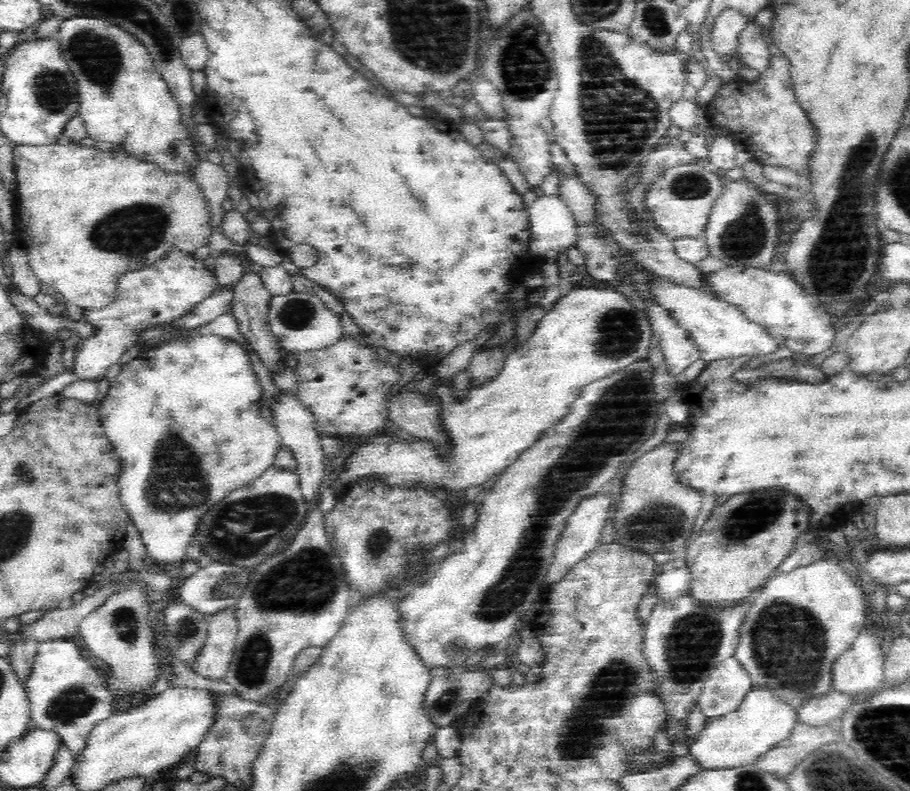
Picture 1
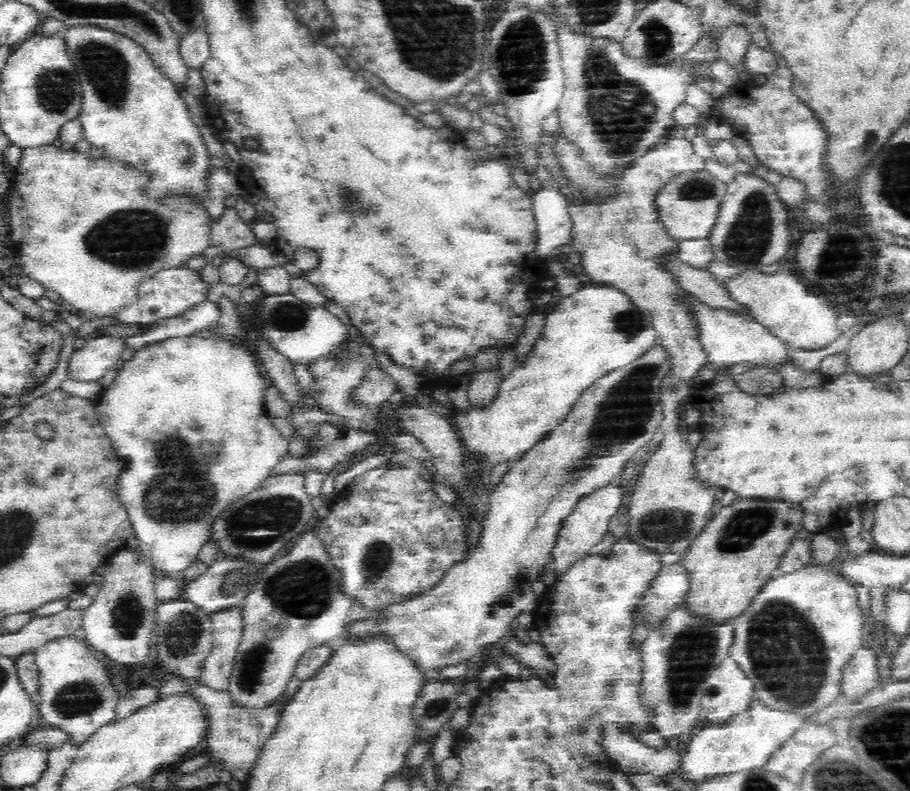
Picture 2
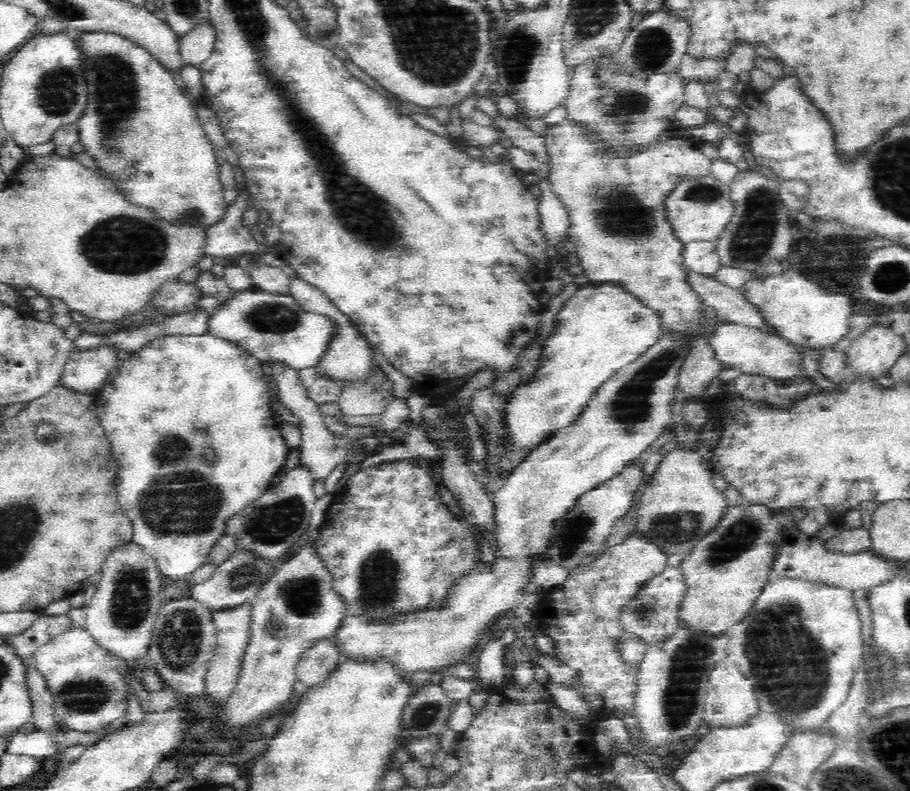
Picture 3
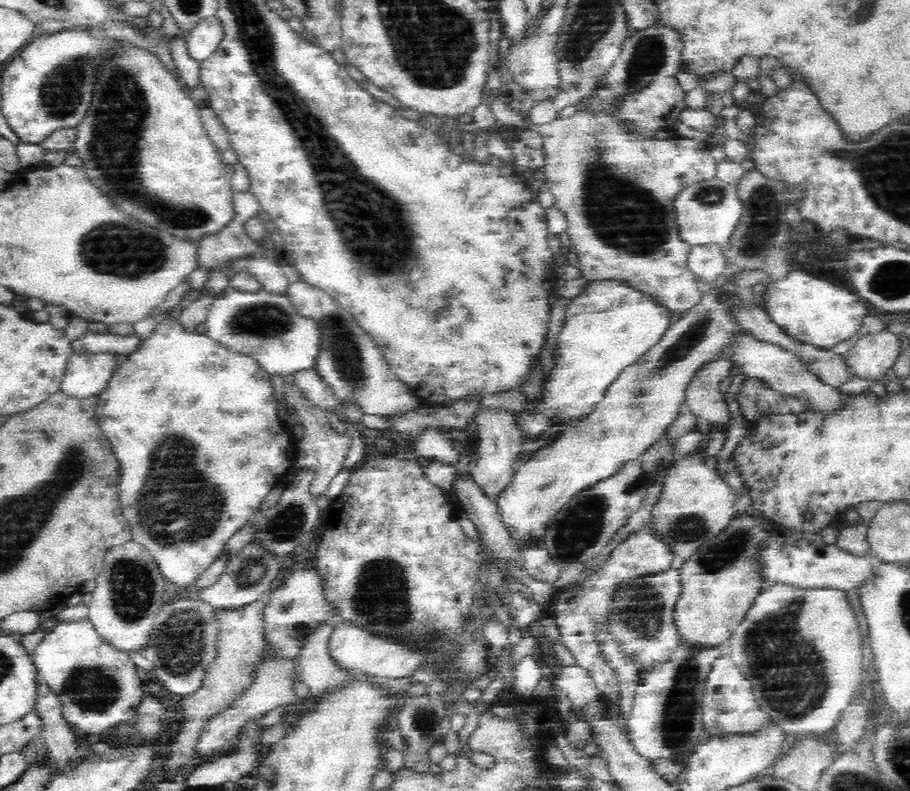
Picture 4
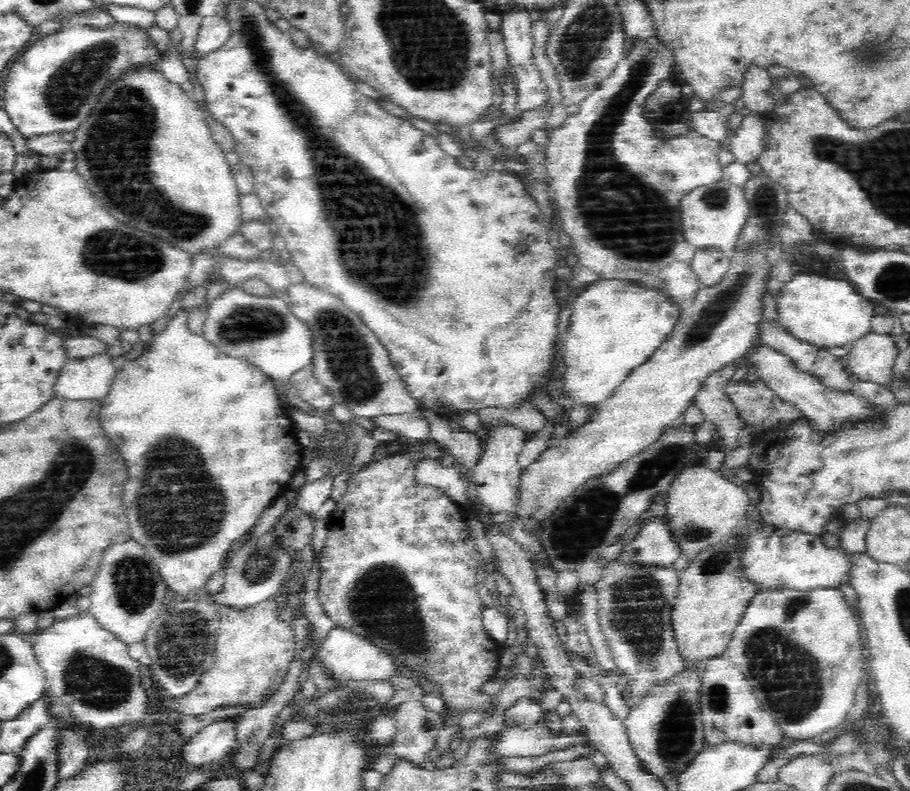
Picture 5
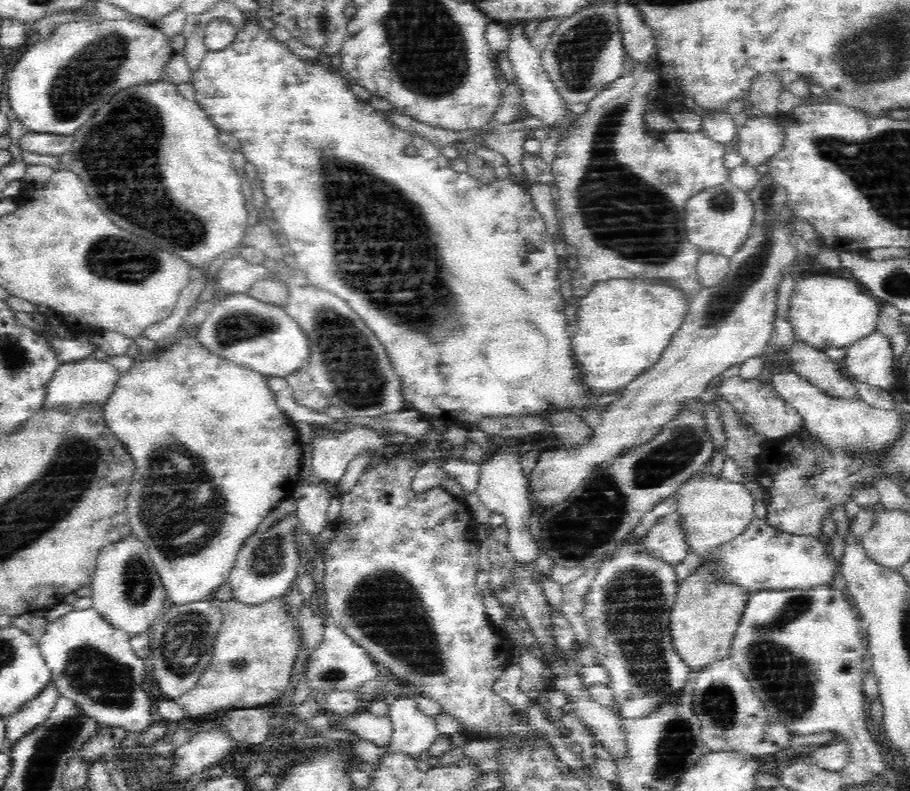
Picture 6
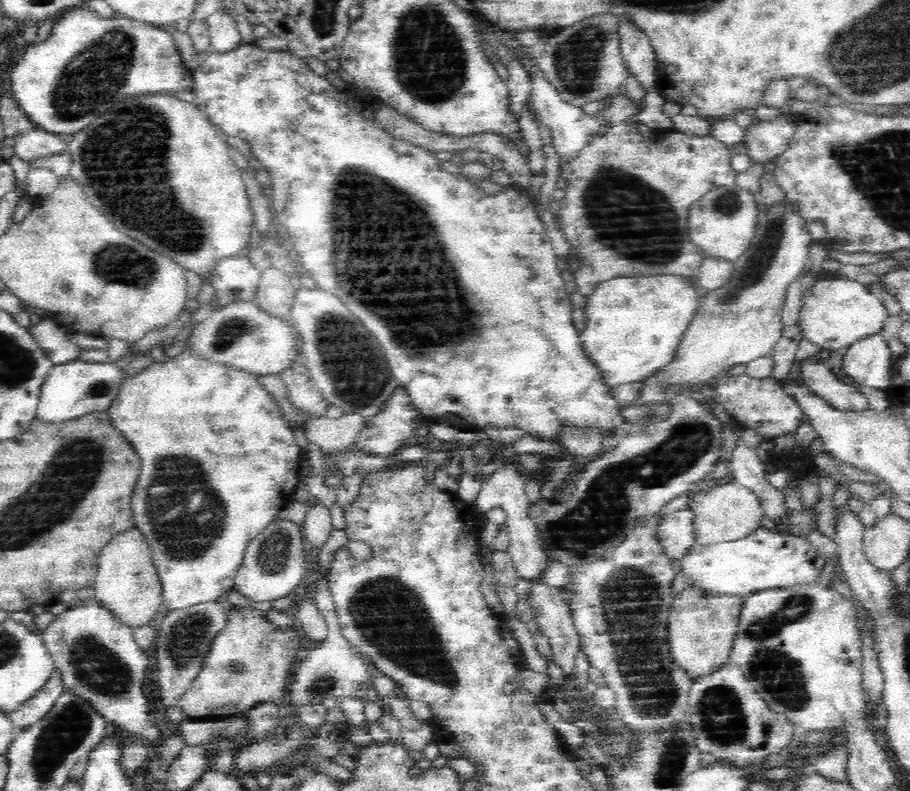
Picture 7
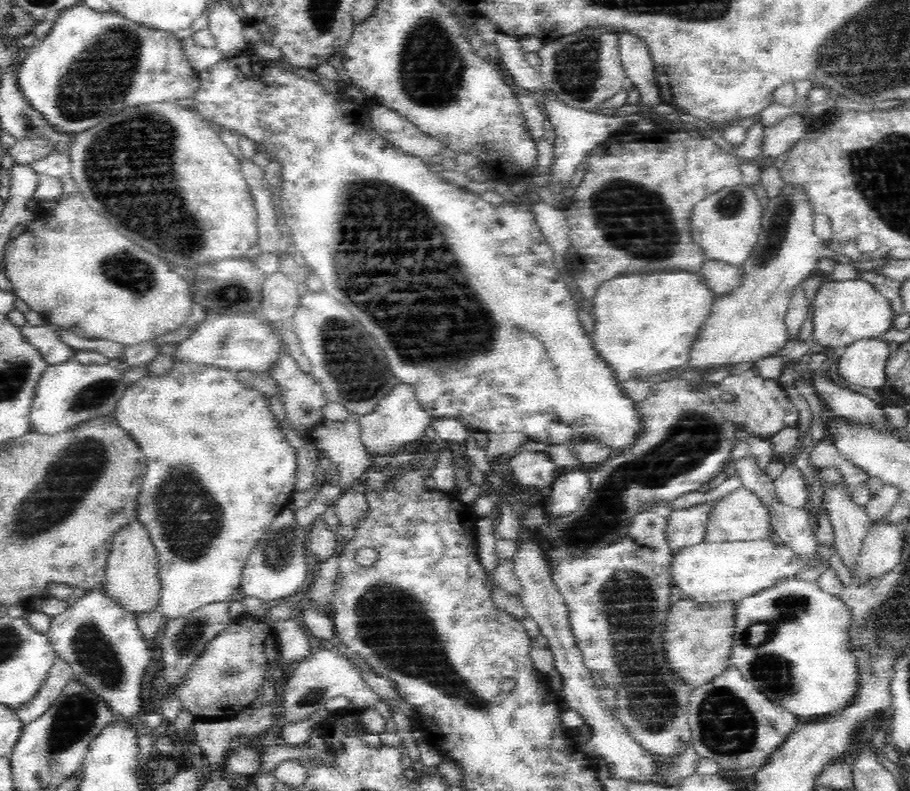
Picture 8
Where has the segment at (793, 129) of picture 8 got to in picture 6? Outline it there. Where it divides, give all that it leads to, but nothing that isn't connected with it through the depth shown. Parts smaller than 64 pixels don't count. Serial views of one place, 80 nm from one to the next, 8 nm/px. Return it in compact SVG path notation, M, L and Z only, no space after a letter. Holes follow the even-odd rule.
M764 114L749 117L735 136L743 163L754 167L766 162L780 148L782 137L783 130L775 116Z

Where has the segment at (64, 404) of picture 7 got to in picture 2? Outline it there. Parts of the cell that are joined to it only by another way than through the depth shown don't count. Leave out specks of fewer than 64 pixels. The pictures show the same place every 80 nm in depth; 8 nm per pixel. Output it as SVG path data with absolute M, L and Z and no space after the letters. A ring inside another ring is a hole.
M124 336L89 337L71 356L68 366L69 378L92 382L100 380L120 360L126 348Z

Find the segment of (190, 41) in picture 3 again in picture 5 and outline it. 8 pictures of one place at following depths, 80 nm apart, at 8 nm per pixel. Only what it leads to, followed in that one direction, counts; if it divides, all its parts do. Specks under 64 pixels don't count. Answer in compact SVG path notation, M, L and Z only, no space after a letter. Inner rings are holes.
M214 15L202 18L194 43L194 53L198 59L218 50L229 37L229 26L222 16Z

